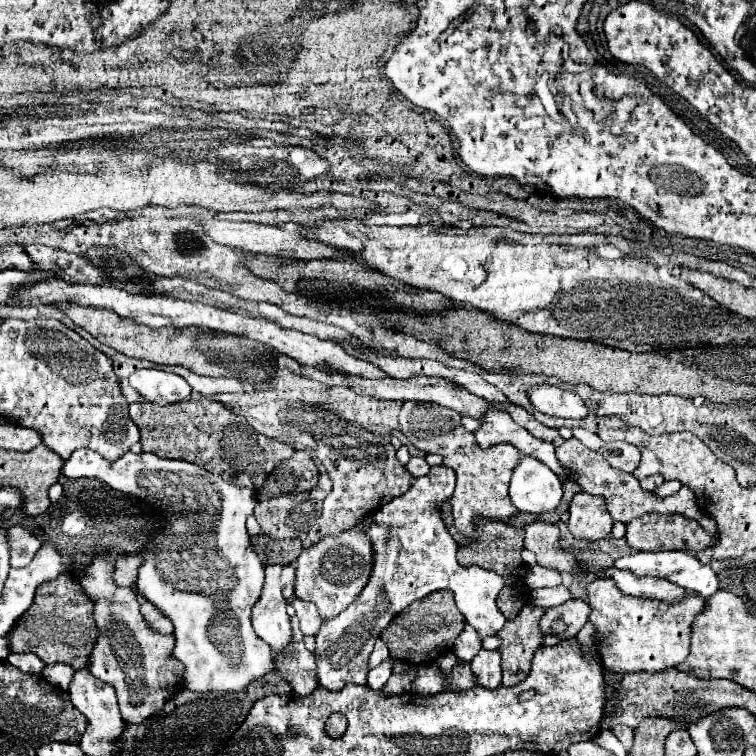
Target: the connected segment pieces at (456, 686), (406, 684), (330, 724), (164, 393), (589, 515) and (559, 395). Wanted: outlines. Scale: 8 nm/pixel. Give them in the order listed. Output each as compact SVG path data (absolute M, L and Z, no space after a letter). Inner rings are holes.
M459 660L459 666L451 674L443 674L443 678L449 682L447 690L469 690L477 686L477 680L473 680L469 662Z
M413 670L411 676L393 676L387 684L387 688L383 688L385 694L401 694L401 692L409 692L411 690L411 684L417 676L417 670Z
M333 712L333 716L329 716L329 720L327 720L327 734L341 736L341 732L345 732L345 728L347 728L345 716L341 716L339 712Z
M137 370L129 376L129 386L155 404L179 402L191 394L191 386L181 376L163 370Z
M579 492L571 500L571 512L567 528L573 538L583 538L589 542L601 540L611 532L613 520L605 510L605 502L599 496Z
M537 386L529 392L529 398L539 412L549 416L577 418L577 420L587 416L585 402L569 390L561 390L555 386Z

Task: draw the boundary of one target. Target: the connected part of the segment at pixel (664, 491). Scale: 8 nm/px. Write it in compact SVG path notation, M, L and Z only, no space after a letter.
M671 480L671 482L663 482L663 484L661 484L659 488L655 488L653 492L657 494L657 498L667 498L667 496L679 492L679 488L681 488L681 484L679 484L677 480Z

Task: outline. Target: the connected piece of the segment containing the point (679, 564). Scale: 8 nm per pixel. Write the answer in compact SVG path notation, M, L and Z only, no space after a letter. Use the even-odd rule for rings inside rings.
M637 552L631 556L623 556L619 560L615 560L613 564L619 570L629 570L635 576L655 576L655 578L665 578L671 580L679 586L683 586L689 592L697 592L701 596L711 596L713 592L719 590L719 580L715 576L715 572L711 570L709 564L701 564L697 560L695 554L691 552Z

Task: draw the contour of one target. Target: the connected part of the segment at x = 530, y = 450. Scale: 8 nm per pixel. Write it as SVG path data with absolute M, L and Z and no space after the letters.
M489 408L489 412L481 420L481 428L475 432L475 436L477 436L477 442L481 444L481 448L489 448L499 442L513 444L523 454L533 456L539 462L543 462L545 466L549 466L561 480L569 478L569 472L565 472L565 468L561 466L561 462L555 456L555 446L533 438L529 432L525 432L525 428L515 424L511 420L511 416L501 410Z

